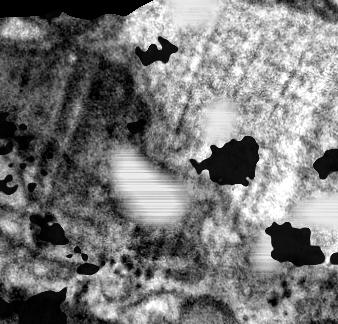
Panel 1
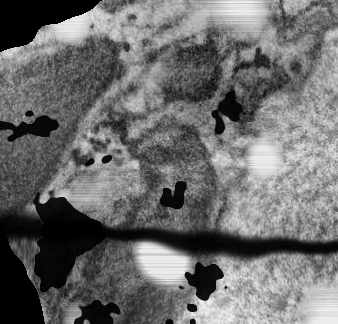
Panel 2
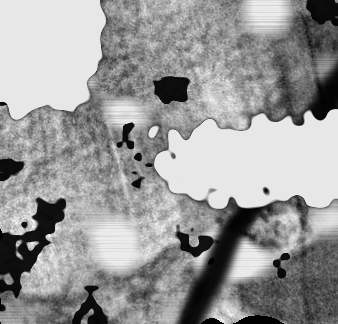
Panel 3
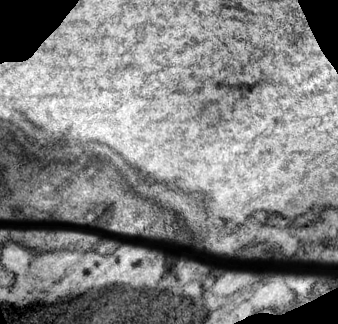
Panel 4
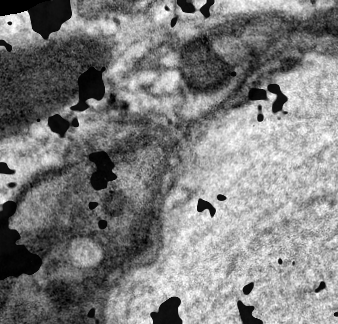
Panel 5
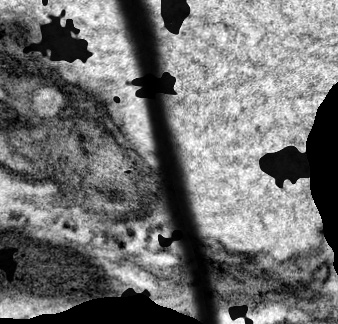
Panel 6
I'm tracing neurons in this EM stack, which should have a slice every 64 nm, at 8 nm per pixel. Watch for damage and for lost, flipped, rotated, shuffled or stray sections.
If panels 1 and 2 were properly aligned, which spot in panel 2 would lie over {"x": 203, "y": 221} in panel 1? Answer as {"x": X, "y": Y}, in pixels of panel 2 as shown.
{"x": 223, "y": 162}

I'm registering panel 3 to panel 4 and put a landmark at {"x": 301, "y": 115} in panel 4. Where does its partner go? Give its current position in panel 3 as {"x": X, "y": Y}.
{"x": 68, "y": 189}

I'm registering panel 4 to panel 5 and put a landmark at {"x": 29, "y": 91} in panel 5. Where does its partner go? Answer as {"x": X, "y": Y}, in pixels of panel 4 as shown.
{"x": 102, "y": 321}

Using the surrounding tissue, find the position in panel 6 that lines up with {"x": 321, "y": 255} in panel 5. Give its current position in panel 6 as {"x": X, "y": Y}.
{"x": 234, "y": 58}

